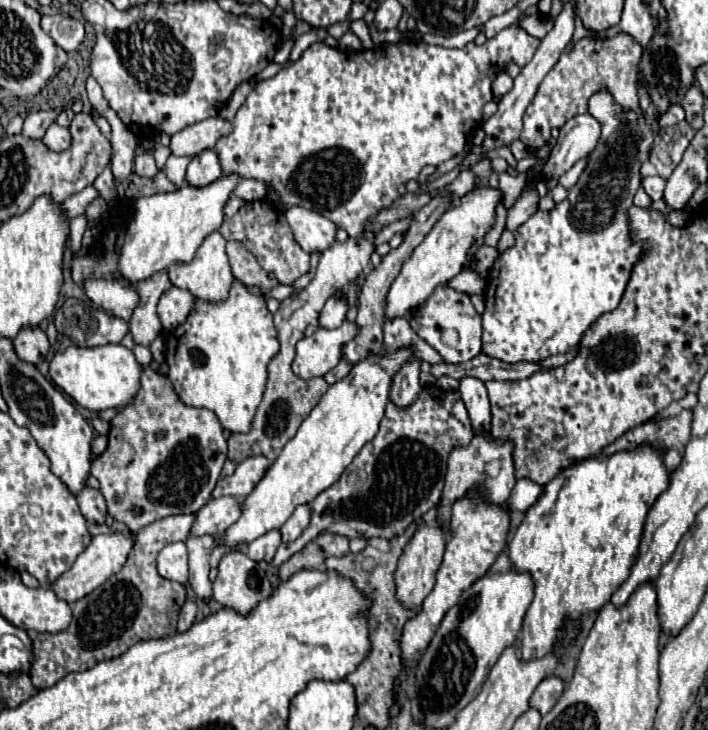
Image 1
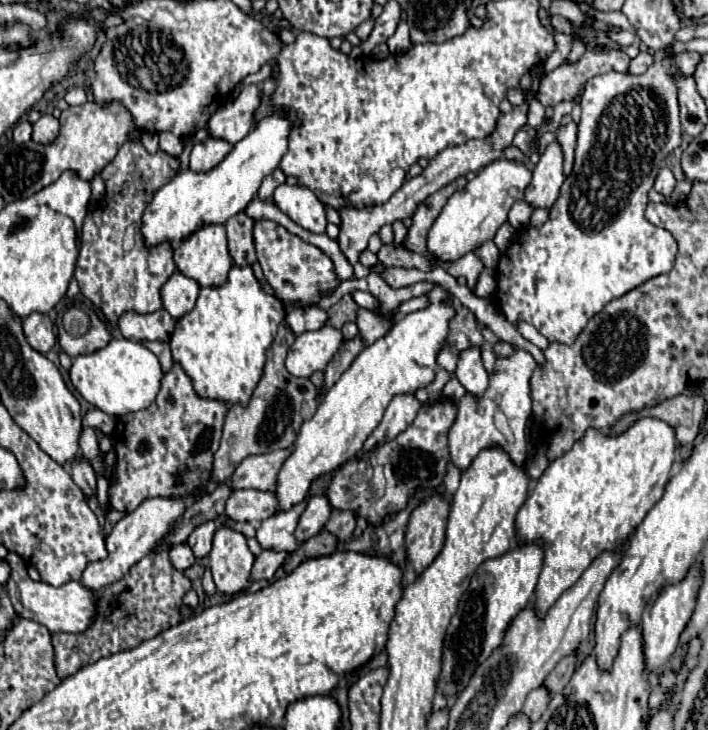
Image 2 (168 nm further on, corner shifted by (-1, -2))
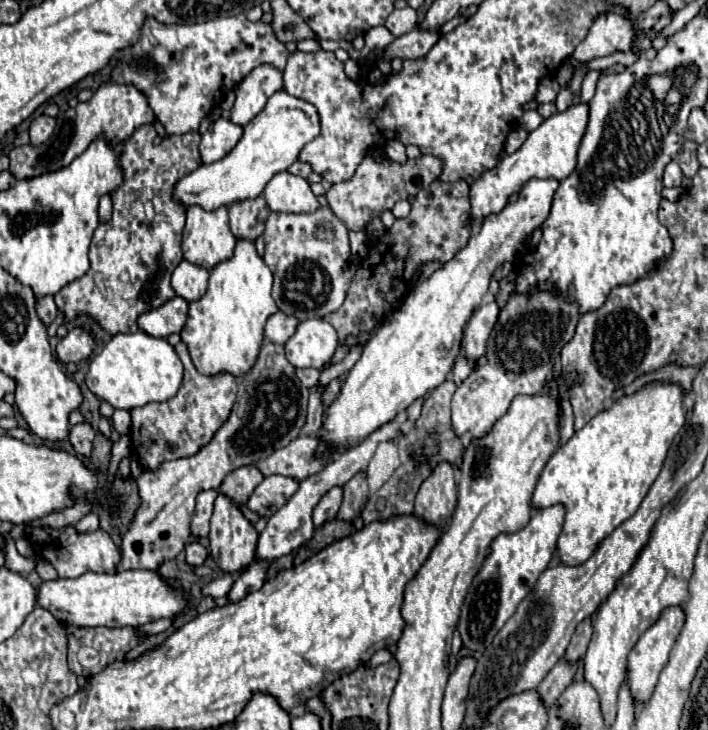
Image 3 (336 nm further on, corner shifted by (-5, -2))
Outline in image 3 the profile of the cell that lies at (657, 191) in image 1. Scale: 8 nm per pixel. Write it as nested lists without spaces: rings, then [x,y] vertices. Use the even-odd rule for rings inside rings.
[[[670,161],[664,169],[664,187],[678,187],[682,181],[682,171],[676,161]]]

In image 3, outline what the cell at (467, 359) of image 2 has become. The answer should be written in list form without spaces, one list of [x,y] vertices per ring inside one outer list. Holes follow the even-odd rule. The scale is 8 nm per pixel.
[[[496,301],[480,305],[474,311],[474,315],[470,317],[466,331],[464,331],[464,351],[466,351],[470,365],[474,365],[474,359],[484,355],[486,341],[488,341],[488,335],[494,327],[496,319],[498,319],[498,303]]]

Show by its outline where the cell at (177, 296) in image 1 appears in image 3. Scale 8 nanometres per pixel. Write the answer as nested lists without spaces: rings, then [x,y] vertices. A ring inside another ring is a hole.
[[[184,259],[172,273],[172,289],[186,301],[196,301],[206,293],[208,275],[210,273],[204,267]]]

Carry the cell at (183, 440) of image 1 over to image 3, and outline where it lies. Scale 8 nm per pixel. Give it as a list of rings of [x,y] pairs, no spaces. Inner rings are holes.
[[[184,341],[176,345],[176,353],[184,365],[184,381],[176,397],[166,403],[148,403],[144,407],[132,409],[132,453],[142,461],[144,447],[148,441],[148,469],[156,469],[162,461],[180,459],[194,455],[202,445],[206,445],[212,435],[224,425],[236,399],[236,377],[230,373],[202,375],[188,353]]]

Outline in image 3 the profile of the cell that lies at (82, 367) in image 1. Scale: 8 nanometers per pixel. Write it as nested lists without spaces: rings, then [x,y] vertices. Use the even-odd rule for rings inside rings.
[[[136,331],[130,335],[114,335],[94,355],[86,375],[86,383],[98,399],[106,399],[116,409],[134,409],[152,401],[172,399],[182,385],[182,373],[182,361],[168,339]]]

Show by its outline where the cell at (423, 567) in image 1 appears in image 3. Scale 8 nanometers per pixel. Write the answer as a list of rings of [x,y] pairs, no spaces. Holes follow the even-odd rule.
[[[442,461],[420,485],[416,493],[414,513],[430,525],[444,527],[456,509],[456,501],[458,491],[454,481],[454,467],[448,461]]]

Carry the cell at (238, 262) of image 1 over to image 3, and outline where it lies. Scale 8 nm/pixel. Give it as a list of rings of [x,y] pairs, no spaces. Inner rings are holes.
[[[260,195],[248,201],[234,201],[232,205],[228,205],[228,215],[236,239],[256,239],[264,233],[264,223],[270,215],[270,209],[264,197]]]

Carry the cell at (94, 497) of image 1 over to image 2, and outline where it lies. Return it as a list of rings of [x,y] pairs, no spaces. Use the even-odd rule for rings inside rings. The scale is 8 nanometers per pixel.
[[[74,459],[72,461],[72,481],[82,489],[82,493],[86,497],[94,497],[96,495],[96,475],[94,469],[90,467],[90,463],[86,459]]]

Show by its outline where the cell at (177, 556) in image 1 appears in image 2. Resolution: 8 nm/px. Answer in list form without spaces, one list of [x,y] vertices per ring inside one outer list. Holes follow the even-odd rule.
[[[182,543],[182,545],[174,545],[170,549],[170,563],[176,571],[186,571],[188,567],[192,567],[196,563],[196,559],[192,555],[192,549],[186,543]]]

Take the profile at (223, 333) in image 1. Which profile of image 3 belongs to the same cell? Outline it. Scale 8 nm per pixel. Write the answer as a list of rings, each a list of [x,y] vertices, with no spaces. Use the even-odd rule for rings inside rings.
[[[248,239],[236,241],[234,255],[210,271],[206,293],[190,303],[188,321],[180,333],[198,371],[204,375],[228,371],[234,377],[242,377],[252,369],[264,339],[266,319],[278,311],[270,291],[272,271],[258,255],[256,243]]]

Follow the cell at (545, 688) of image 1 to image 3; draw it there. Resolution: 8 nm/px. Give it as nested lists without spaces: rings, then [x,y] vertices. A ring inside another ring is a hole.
[[[586,617],[586,619],[576,627],[576,631],[574,631],[574,635],[572,635],[572,641],[570,641],[564,657],[566,657],[568,661],[578,661],[578,659],[582,659],[584,653],[586,653],[588,643],[590,643],[590,637],[592,637],[592,621],[590,621],[590,617]]]

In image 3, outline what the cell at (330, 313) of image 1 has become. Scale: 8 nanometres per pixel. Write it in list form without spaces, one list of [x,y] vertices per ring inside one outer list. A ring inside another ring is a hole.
[[[274,313],[272,317],[268,317],[266,325],[264,325],[264,339],[270,343],[280,343],[284,345],[288,341],[288,337],[294,335],[298,327],[296,317],[292,315],[284,315],[284,313]]]

